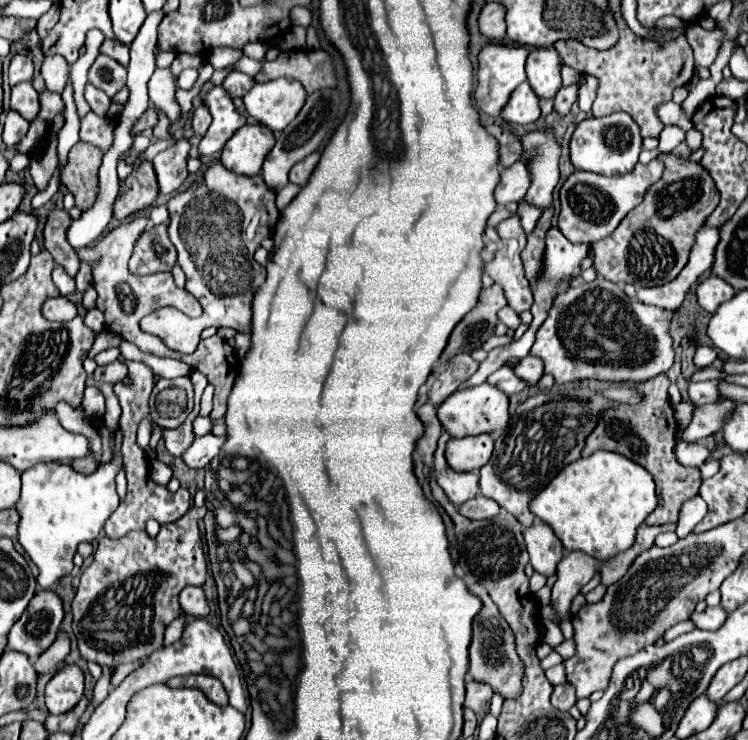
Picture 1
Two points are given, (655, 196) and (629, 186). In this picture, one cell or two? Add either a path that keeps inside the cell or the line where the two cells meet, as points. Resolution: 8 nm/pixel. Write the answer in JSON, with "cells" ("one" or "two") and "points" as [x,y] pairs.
{"cells":"two","points":[[589,245],[609,236],[620,225],[620,222],[638,204],[642,203],[645,191],[662,177],[664,163],[660,162],[658,158]]}

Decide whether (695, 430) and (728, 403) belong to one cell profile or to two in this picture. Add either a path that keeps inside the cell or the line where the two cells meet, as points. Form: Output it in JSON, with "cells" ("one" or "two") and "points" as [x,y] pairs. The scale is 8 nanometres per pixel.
{"cells":"one","points":[[704,431]]}

